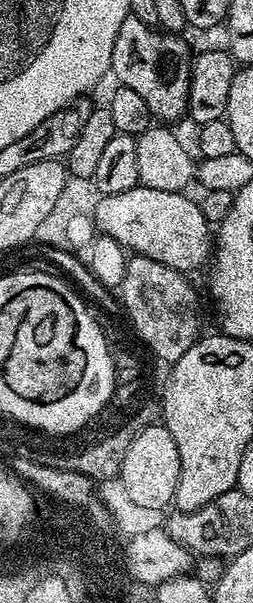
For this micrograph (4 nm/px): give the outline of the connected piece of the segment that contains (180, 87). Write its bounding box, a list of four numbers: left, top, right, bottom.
[111,17,193,124]

